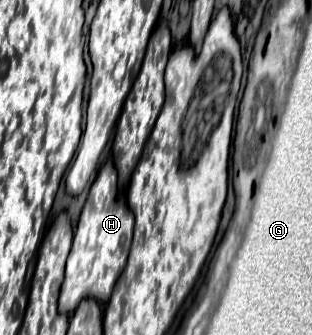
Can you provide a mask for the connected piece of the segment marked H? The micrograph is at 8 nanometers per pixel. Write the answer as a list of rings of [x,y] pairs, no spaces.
[[[109,159],[97,173],[89,189],[85,207],[79,215],[79,223],[75,227],[73,247],[67,259],[65,281],[61,285],[61,297],[59,297],[61,313],[73,313],[75,305],[79,305],[83,297],[95,297],[101,303],[109,301],[113,285],[125,267],[131,247],[131,235],[133,235],[133,213],[127,209],[119,193],[117,173],[113,161]]]

